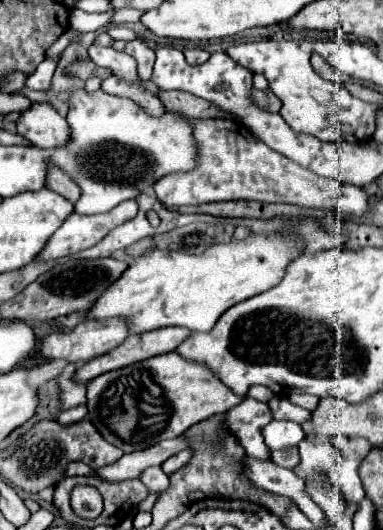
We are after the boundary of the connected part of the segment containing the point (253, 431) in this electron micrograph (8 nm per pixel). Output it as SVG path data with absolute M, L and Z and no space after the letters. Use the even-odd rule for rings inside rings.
M249 396L239 406L227 412L229 430L239 438L247 456L253 456L261 462L271 460L271 452L269 448L265 448L265 440L261 434L265 424L269 424L271 420L273 420L273 414L269 404L253 400Z

